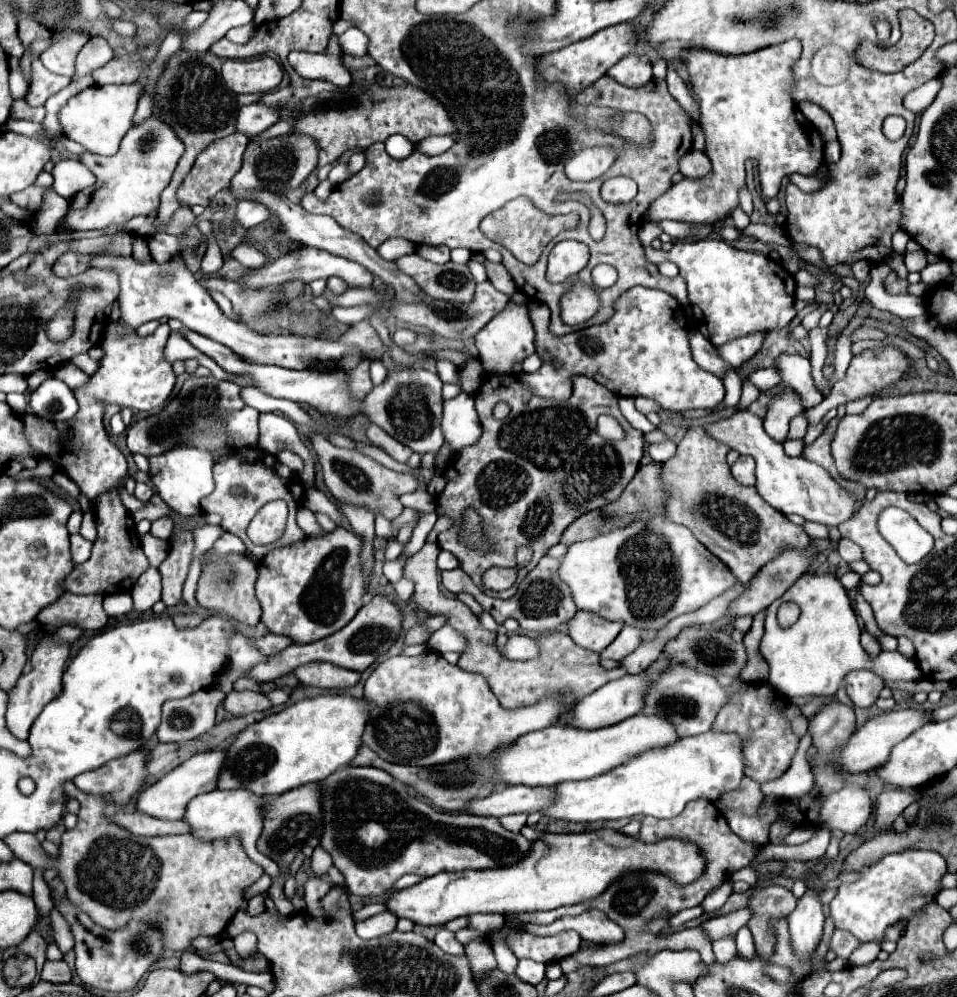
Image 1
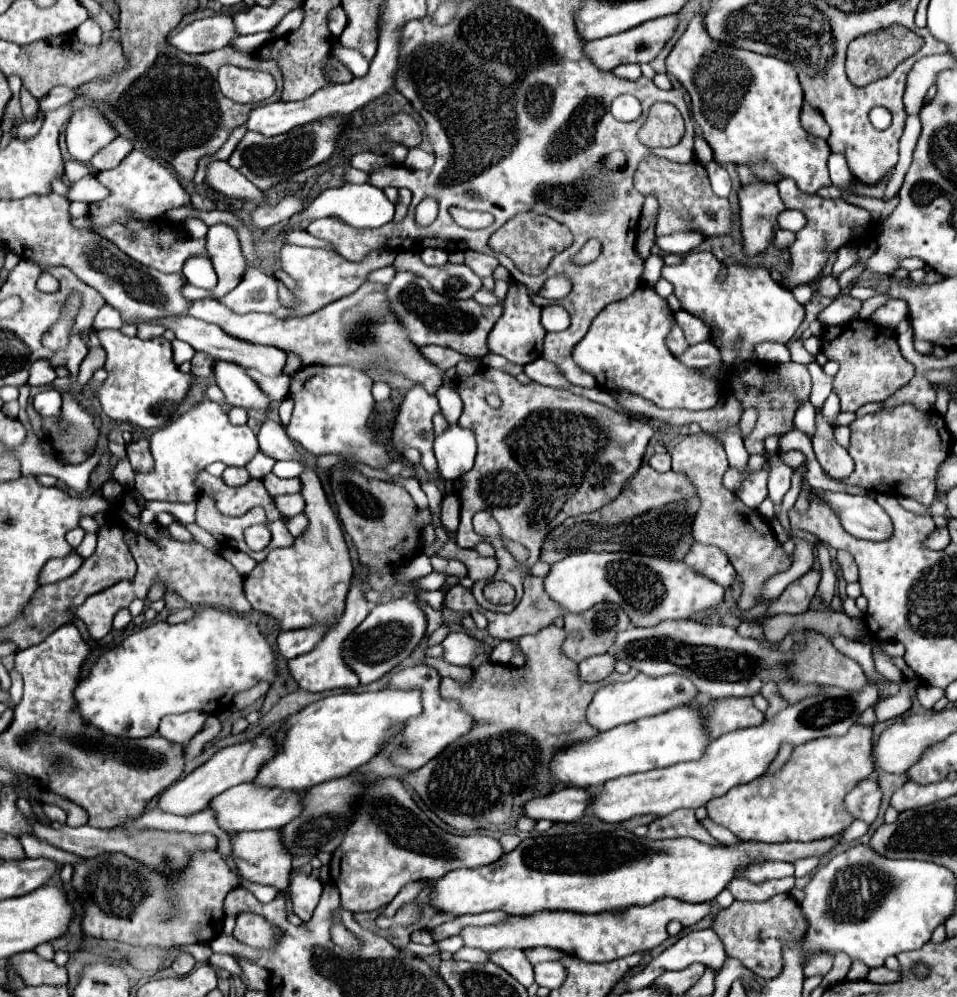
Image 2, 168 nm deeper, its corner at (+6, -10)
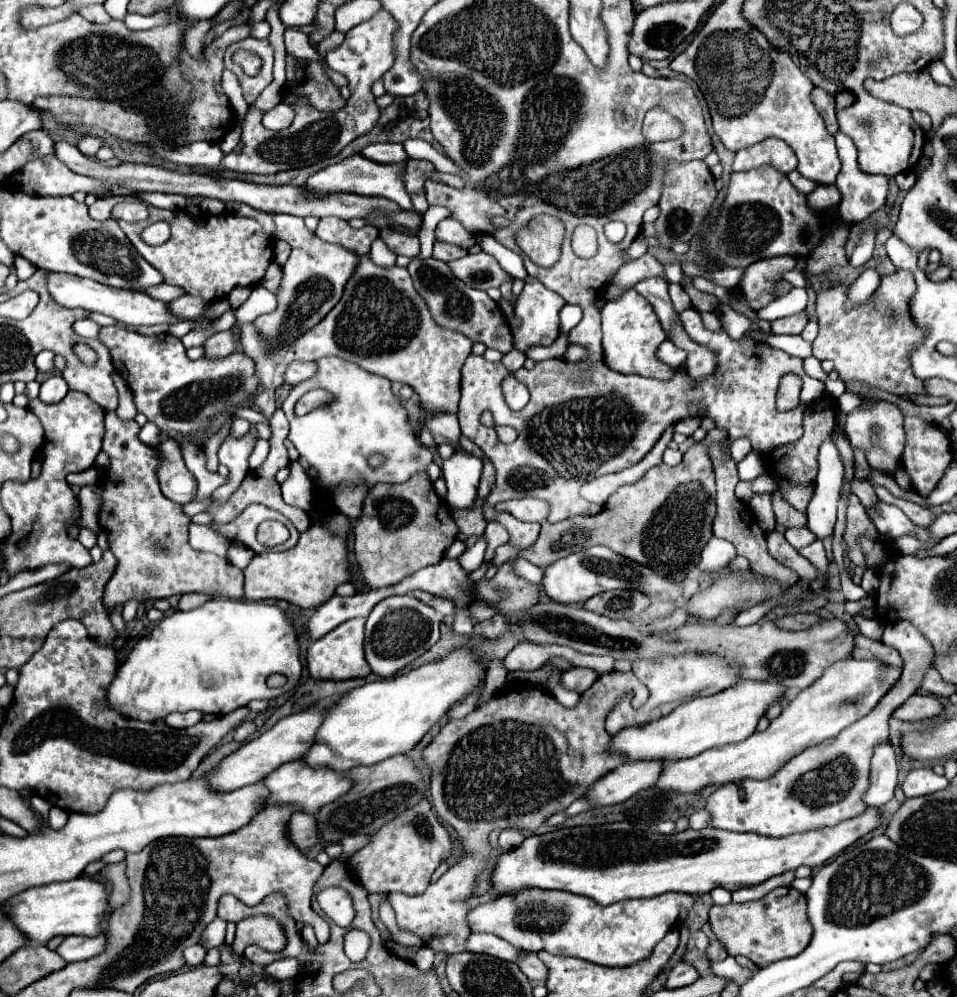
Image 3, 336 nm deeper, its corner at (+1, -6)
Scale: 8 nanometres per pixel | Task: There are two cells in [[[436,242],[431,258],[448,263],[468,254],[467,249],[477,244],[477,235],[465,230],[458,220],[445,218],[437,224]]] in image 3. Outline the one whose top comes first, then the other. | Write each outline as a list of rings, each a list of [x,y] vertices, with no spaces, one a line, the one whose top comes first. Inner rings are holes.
[[[450,217],[440,221],[435,231],[436,241],[446,241],[466,249],[477,244],[477,235],[472,235],[458,220]]]
[[[436,241],[433,247],[433,254],[431,258],[441,260],[445,263],[451,262],[452,260],[457,260],[468,254],[466,248],[455,246],[455,244],[451,244],[446,241]]]

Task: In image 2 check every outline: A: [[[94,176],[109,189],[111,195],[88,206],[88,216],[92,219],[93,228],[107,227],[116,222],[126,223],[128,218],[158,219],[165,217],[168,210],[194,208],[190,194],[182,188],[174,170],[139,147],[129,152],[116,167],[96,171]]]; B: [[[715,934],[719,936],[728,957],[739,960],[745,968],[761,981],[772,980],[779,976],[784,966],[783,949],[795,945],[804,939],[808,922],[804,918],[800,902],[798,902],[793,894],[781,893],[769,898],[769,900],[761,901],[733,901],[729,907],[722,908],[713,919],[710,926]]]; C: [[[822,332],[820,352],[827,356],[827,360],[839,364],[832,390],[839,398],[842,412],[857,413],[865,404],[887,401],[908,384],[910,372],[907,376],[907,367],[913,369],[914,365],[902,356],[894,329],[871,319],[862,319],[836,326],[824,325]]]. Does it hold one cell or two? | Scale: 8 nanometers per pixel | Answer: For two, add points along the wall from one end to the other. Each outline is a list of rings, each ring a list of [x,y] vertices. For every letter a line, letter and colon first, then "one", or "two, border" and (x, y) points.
A: one
B: one
C: one

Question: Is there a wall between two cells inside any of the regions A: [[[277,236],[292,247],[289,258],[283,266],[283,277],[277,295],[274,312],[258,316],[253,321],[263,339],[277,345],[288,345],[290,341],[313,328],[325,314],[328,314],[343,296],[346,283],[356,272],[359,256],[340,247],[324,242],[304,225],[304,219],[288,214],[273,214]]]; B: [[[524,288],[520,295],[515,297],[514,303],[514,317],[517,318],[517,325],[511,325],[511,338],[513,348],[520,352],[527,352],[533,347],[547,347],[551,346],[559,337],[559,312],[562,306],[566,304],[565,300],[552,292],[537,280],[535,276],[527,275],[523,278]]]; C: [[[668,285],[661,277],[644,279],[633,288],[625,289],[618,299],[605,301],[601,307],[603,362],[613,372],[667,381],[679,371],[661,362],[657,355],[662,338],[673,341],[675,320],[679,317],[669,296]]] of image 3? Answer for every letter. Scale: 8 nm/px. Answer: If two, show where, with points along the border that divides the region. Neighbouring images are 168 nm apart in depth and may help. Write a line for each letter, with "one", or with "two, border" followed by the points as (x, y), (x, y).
A: one
B: one
C: two, border (633, 289), (650, 304), (663, 330), (664, 337)

